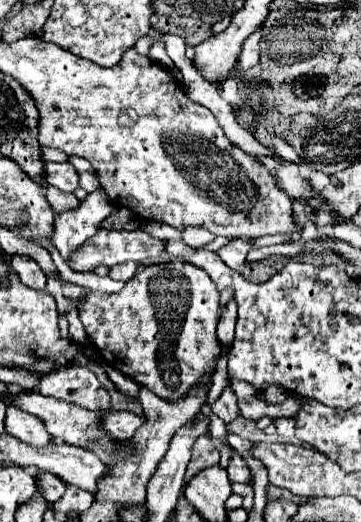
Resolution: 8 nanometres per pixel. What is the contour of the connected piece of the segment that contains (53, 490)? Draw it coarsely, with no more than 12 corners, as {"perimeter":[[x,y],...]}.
{"perimeter":[[38,473],[38,491],[50,505],[66,491],[66,483],[52,473]]}

